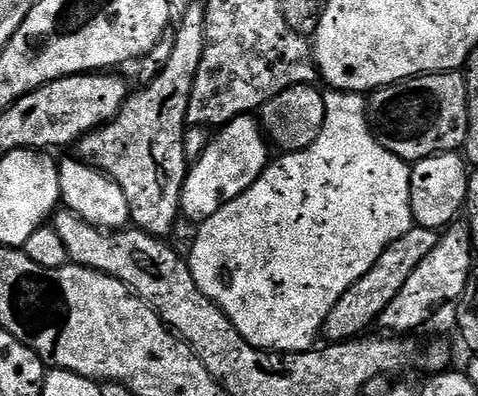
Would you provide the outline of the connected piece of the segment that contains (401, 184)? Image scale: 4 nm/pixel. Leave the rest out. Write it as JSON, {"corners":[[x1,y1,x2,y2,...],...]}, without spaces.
{"corners":[[333,89,327,90,323,99,327,113,324,117,323,128,320,129,320,135,316,137,316,141,313,141,312,145,308,145,302,151,279,154,277,158,267,163,262,170,261,177,248,189,244,189,244,193,240,193,240,197,228,201,228,205,224,205,216,213,212,213,212,217,201,220,199,227,202,228,199,229,198,236,195,237,194,244,190,247,190,255,188,254,190,272,196,285,200,285,200,289,207,297,230,318,232,325,236,325,236,329,244,337,244,341,248,341,260,351,301,353,311,350,315,346,314,338,319,338,322,335,324,321,328,317,328,313,332,313,336,301,340,301,340,297,344,297,346,290,352,285,356,285,356,281,360,281,360,277,364,277,364,273,368,273,368,269,372,269,372,265,376,265,376,261,380,261,384,249,388,249,388,245,392,245,392,241,404,237,404,233,408,233,410,228,415,226,414,214,410,208,411,164,396,157,384,144,379,143,377,135,374,134,370,126,367,100,361,94,353,91]]}

